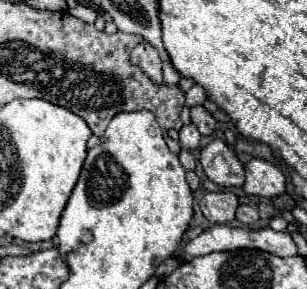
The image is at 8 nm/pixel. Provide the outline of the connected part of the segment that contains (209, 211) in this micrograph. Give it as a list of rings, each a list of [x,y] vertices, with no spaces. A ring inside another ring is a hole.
[[[206,193],[202,197],[200,209],[204,217],[212,223],[228,223],[234,219],[238,209],[238,197],[234,193]]]

